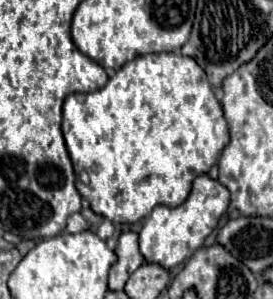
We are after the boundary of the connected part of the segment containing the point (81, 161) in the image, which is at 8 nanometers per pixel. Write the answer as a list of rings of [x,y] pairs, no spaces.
[[[151,53],[151,55],[141,55],[129,63],[125,63],[109,81],[103,89],[93,91],[93,93],[73,93],[65,99],[62,109],[62,124],[61,129],[65,135],[65,145],[67,151],[71,155],[75,173],[79,175],[81,171],[89,173],[89,185],[81,183],[81,179],[77,179],[77,189],[81,193],[81,197],[85,197],[91,205],[91,209],[99,215],[103,215],[105,219],[113,221],[113,223],[133,223],[139,221],[143,217],[149,215],[149,211],[157,205],[167,205],[167,207],[177,207],[181,205],[193,185],[193,179],[197,175],[203,175],[211,169],[211,165],[217,163],[219,153],[223,151],[223,147],[229,143],[229,129],[227,129],[227,121],[223,117],[223,109],[209,85],[209,81],[205,79],[205,71],[201,71],[201,67],[197,65],[197,61],[193,57],[183,57],[179,53]]]

